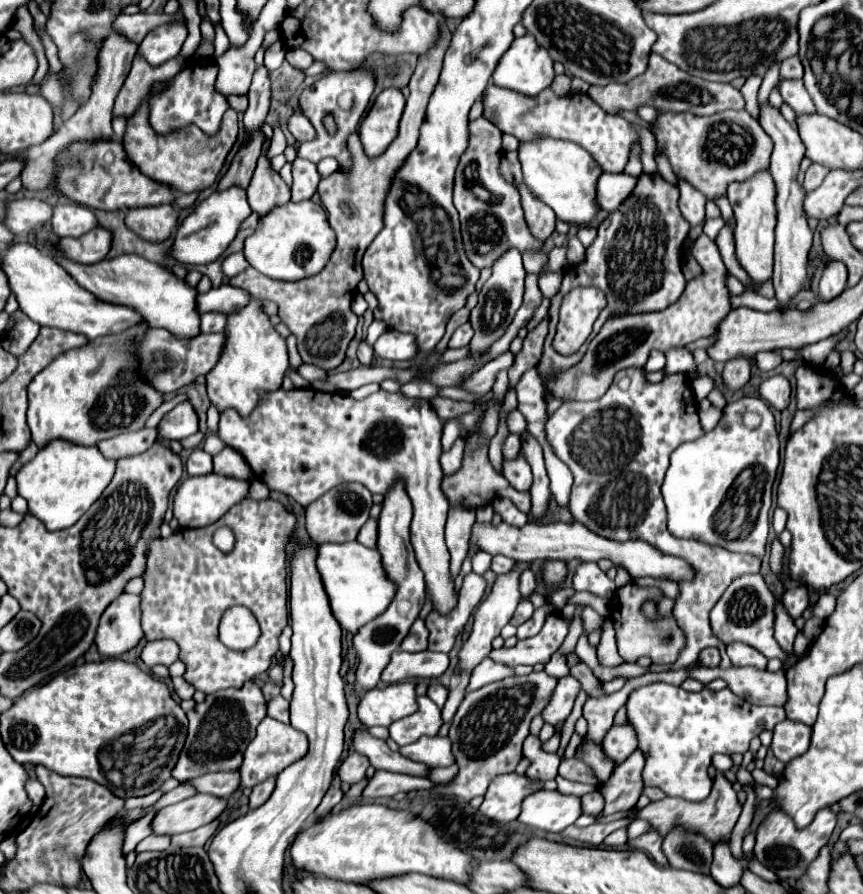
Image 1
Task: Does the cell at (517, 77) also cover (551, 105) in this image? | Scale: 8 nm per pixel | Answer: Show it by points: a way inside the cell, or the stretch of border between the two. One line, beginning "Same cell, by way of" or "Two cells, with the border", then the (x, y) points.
Two cells, with the border (491, 82), (512, 91), (519, 91), (530, 97), (536, 97), (542, 91), (551, 88)

